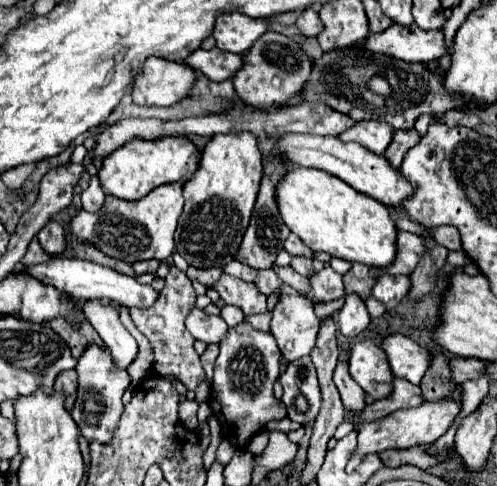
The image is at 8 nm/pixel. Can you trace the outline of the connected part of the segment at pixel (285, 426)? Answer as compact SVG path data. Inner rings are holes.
M285 417L279 421L269 422L266 428L267 427L269 431L281 430L282 432L285 432L287 434L290 431L297 430L298 428L302 427L302 425L290 420L288 417Z

